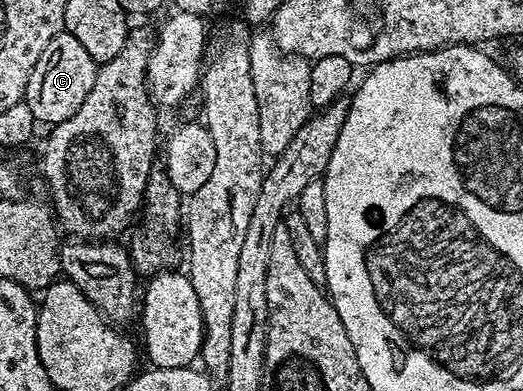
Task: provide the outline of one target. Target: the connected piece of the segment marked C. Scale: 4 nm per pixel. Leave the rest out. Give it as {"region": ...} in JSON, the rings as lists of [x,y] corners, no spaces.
{"region":[[[63,31],[54,36],[49,41],[48,47],[44,47],[44,51],[40,51],[40,59],[36,59],[32,73],[28,75],[24,102],[35,122],[42,124],[43,121],[46,127],[53,127],[64,123],[64,119],[72,119],[72,115],[76,115],[76,111],[80,111],[80,103],[84,103],[88,91],[92,91],[92,83],[96,83],[98,67],[99,62],[94,61],[92,55],[88,55],[88,51],[84,51],[84,46],[76,40],[76,35]]]}

